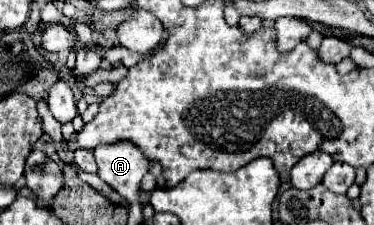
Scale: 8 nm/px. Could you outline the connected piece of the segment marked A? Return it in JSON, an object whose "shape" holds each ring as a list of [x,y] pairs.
{"shape":[[[128,142],[94,148],[94,158],[100,180],[132,204],[138,202],[138,184],[148,172],[150,160],[146,160],[146,156],[142,156],[142,152]]]}

